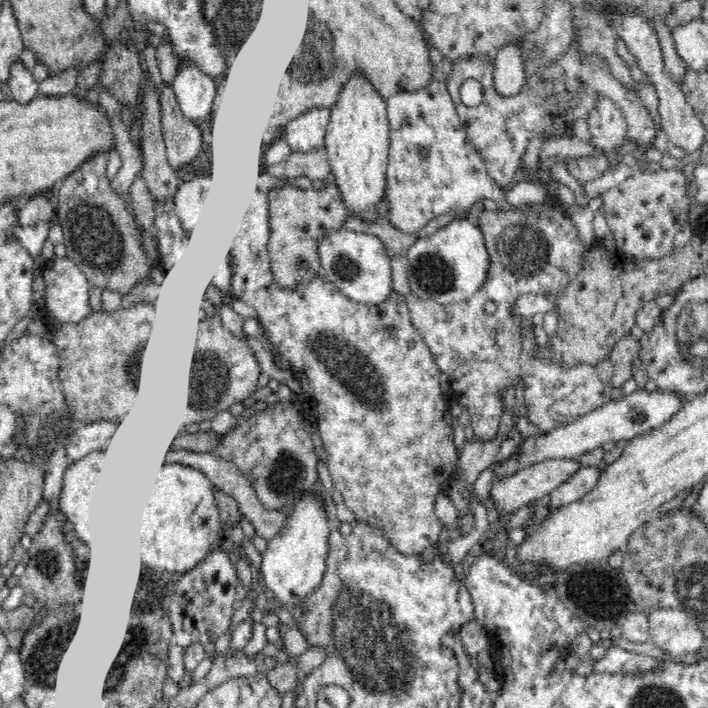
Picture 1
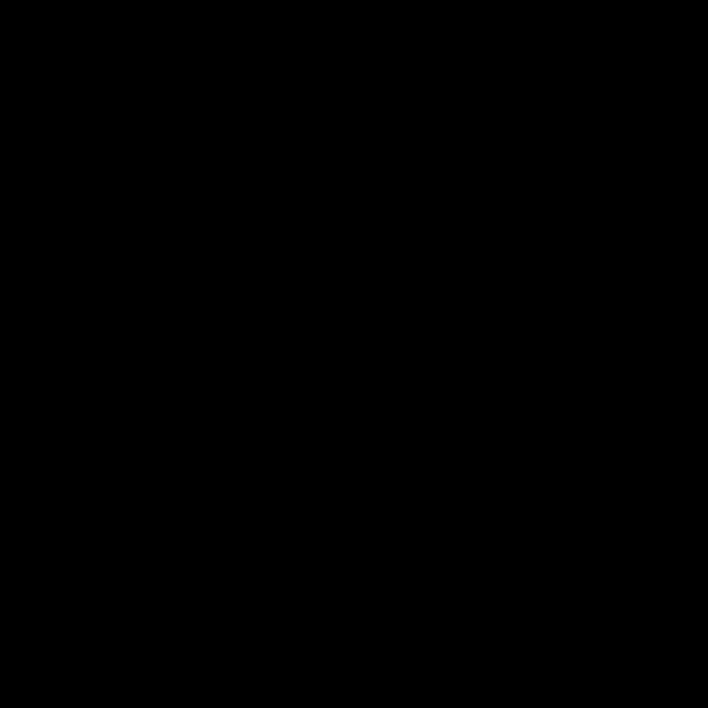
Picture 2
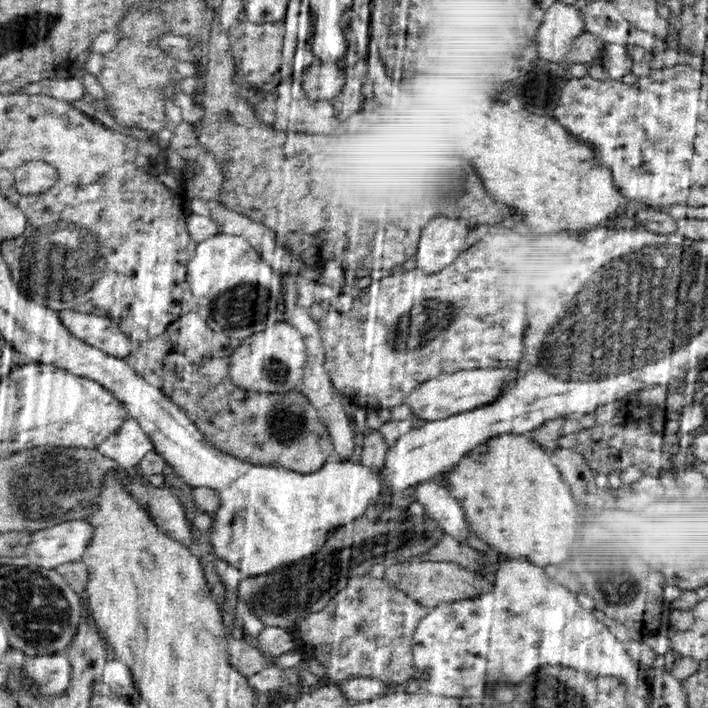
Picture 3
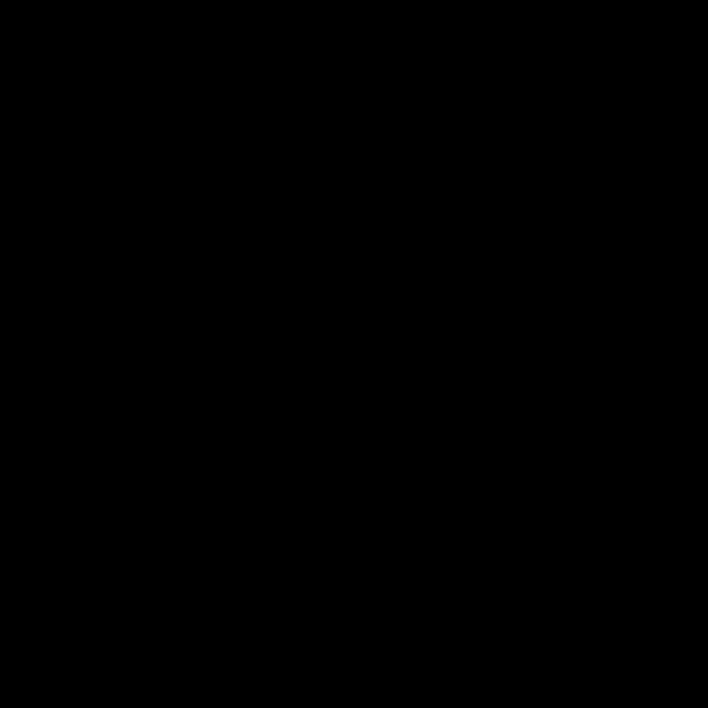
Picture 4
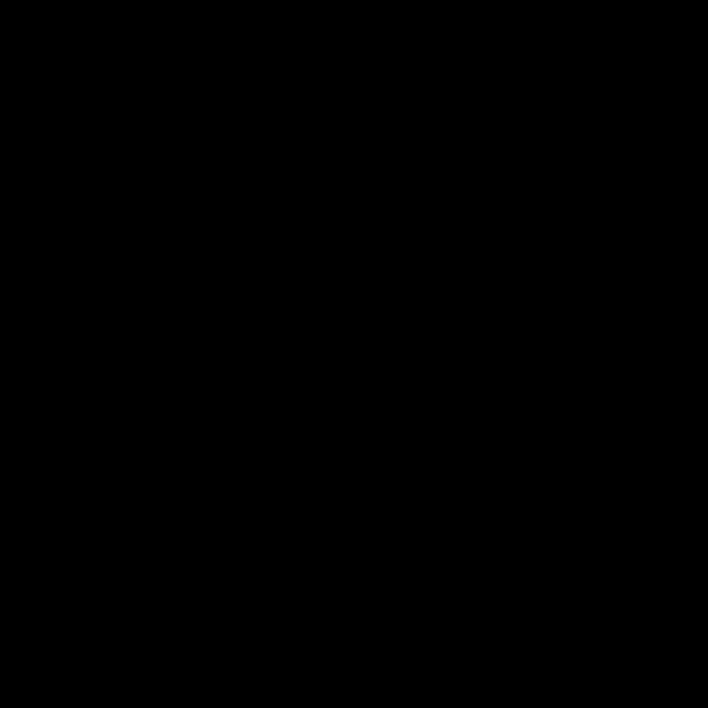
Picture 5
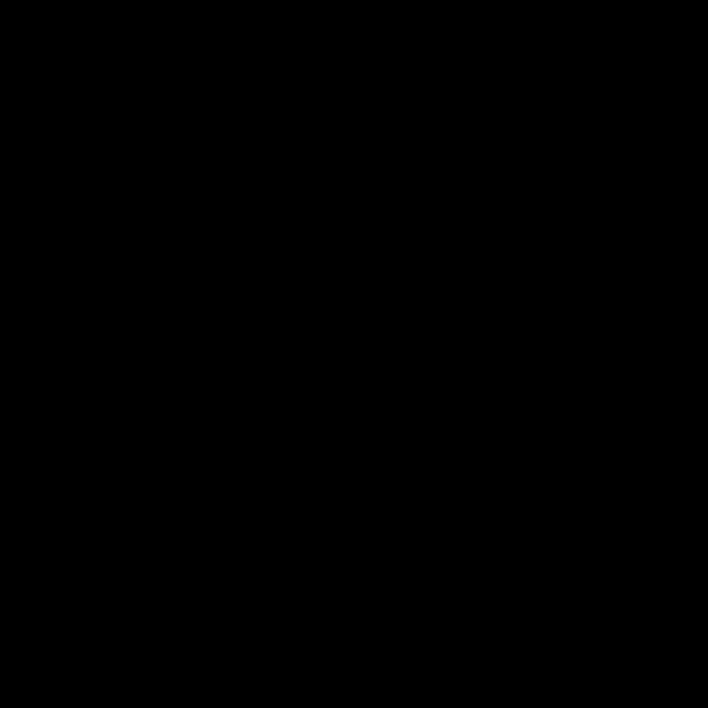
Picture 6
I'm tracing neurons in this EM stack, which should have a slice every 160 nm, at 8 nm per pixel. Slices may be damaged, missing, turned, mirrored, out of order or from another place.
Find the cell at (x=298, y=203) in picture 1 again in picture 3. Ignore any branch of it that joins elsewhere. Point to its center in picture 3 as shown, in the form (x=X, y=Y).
(x=191, y=364)

